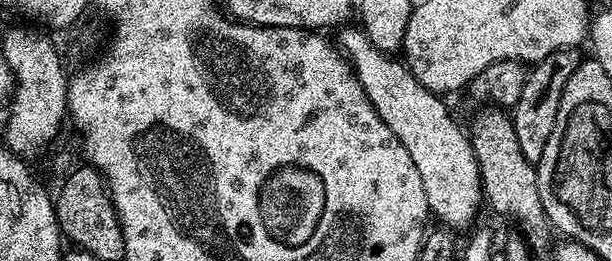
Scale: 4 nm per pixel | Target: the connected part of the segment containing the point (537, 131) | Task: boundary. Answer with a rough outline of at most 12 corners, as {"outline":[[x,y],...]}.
{"outline":[[558,50],[530,67],[510,115],[538,164],[563,89],[581,61]]}

